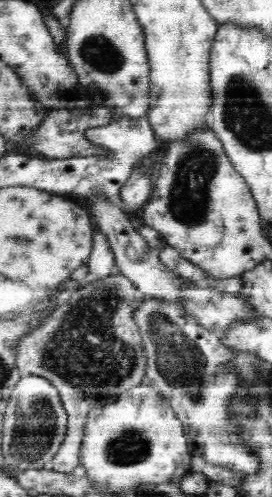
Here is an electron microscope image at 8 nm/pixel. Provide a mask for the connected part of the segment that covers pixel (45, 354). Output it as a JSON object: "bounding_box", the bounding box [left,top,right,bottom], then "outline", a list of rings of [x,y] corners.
{"bounding_box":[17,270,146,474],"outline":[[[114,270],[98,280],[74,288],[67,299],[54,310],[42,326],[32,330],[18,346],[17,366],[21,376],[37,375],[47,378],[57,388],[67,412],[67,438],[54,456],[51,467],[60,474],[79,474],[79,450],[82,444],[87,412],[116,400],[116,396],[132,391],[143,383],[146,362],[141,350],[140,335],[133,323],[133,310],[140,306],[144,295],[134,281],[122,271]]]}

